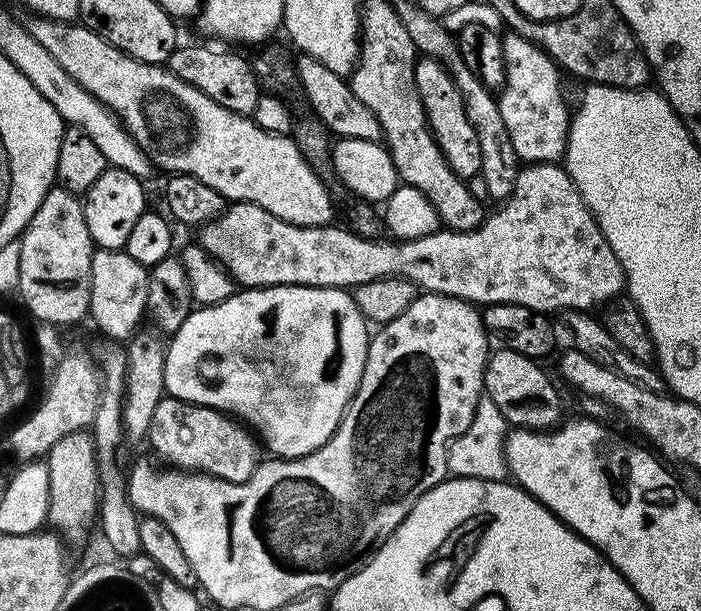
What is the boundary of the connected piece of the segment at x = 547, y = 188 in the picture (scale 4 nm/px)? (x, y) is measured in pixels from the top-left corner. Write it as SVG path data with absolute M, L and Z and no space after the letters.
M556 162L521 167L514 190L497 208L500 208L497 212L489 211L476 228L441 230L426 234L426 238L399 242L388 238L372 240L372 246L376 246L376 280L401 276L425 293L437 292L440 296L453 296L477 306L517 304L545 314L560 314L565 310L591 313L599 304L599 308L607 305L625 291L622 266L576 189L567 167Z

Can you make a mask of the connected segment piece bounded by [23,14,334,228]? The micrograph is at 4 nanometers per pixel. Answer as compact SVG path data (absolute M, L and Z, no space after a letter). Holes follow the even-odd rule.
M39 14L25 15L23 22L29 34L58 61L58 66L62 66L62 70L66 70L70 78L74 78L74 82L78 82L78 86L94 94L98 102L102 102L115 116L119 116L124 129L134 138L134 142L138 142L140 149L157 169L165 168L165 173L168 174L198 178L218 190L229 201L257 204L262 206L262 210L291 224L313 228L333 223L334 209L328 187L314 174L314 170L310 170L306 158L302 158L298 146L288 136L275 136L262 130L255 120L232 112L227 105L187 84L167 67L130 58L125 52L103 40L97 32L91 32L84 27L83 23L67 24L59 20L49 20L47 16ZM228 144L236 155L229 160Z

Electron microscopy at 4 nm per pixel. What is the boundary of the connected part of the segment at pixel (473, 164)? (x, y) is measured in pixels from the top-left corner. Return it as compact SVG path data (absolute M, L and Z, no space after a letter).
M420 58L416 62L416 85L432 136L438 142L454 174L458 174L465 182L471 181L471 176L479 177L482 150L478 150L478 134L474 134L474 126L470 126L470 118L466 118L466 106L452 73L439 60Z

